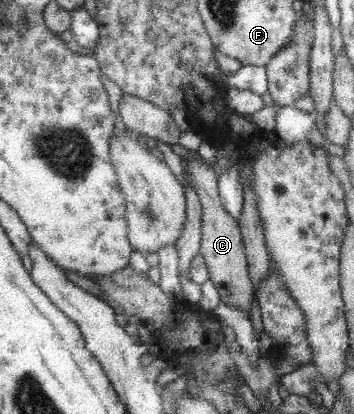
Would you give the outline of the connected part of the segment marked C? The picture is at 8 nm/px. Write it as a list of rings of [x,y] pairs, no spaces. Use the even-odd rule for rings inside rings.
[[[195,159],[183,161],[183,169],[191,175],[192,185],[202,204],[202,239],[199,255],[205,259],[209,280],[215,285],[222,303],[238,308],[250,317],[255,286],[252,284],[251,271],[248,269],[247,250],[244,249],[239,221],[231,216],[224,204],[221,204],[222,200],[219,200],[215,170]]]

